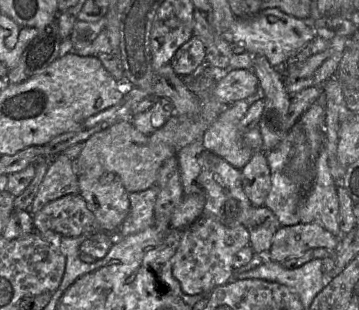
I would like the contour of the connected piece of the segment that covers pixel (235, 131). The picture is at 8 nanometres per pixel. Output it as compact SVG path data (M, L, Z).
M247 100L230 104L201 138L207 150L223 158L238 170L242 170L254 153L244 143L244 134L239 131L239 123L247 111L248 104Z

